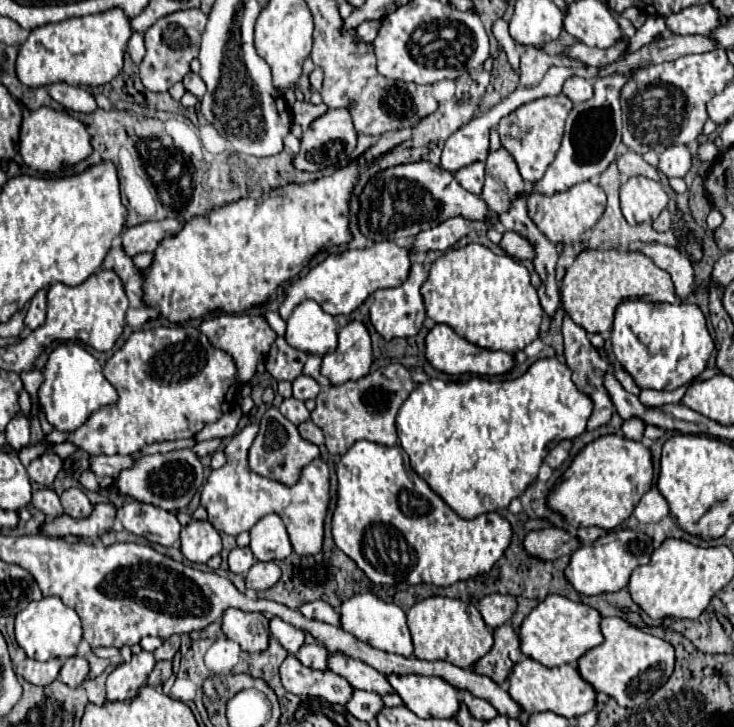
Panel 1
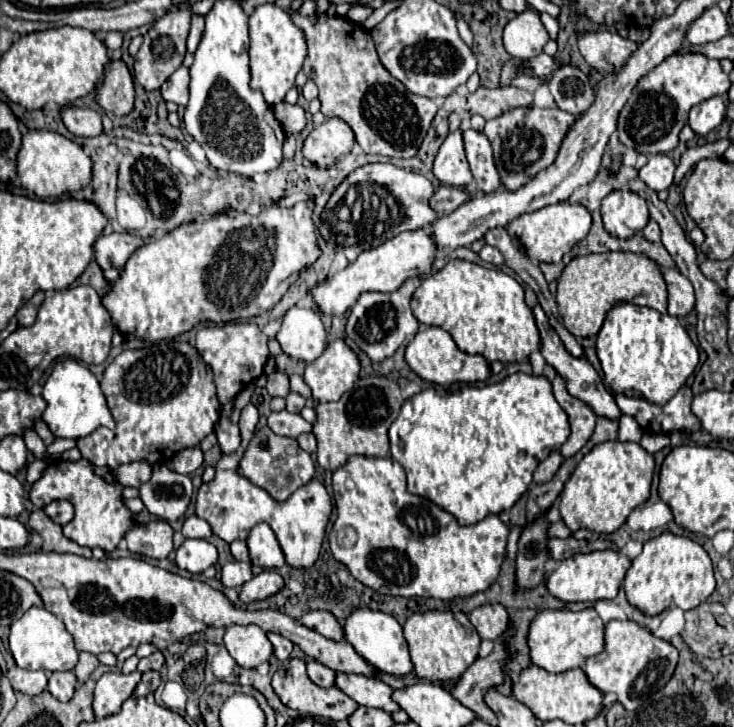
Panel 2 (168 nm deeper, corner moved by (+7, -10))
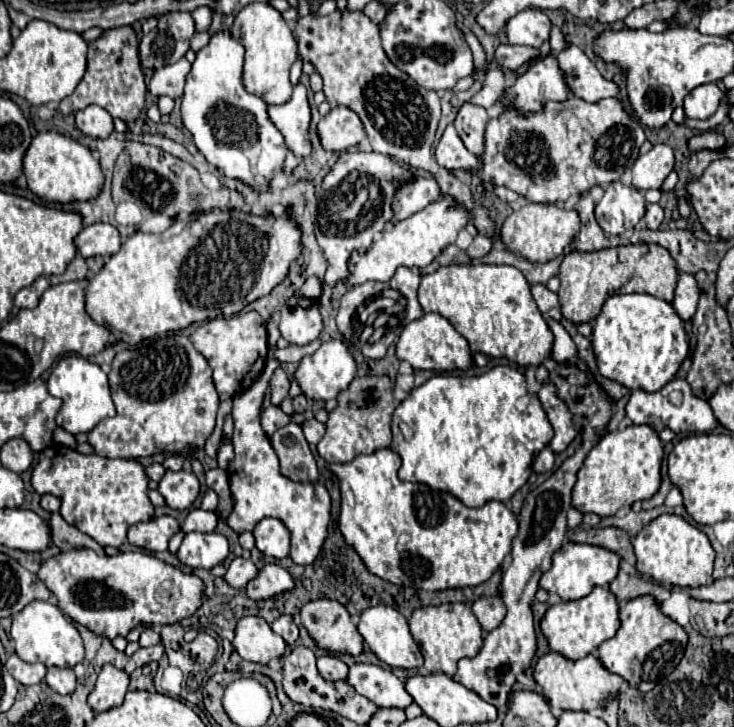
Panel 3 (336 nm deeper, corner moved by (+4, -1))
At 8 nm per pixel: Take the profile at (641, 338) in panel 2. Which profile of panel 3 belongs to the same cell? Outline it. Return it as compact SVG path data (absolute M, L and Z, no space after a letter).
M616 294L610 296L600 316L594 320L592 346L600 374L630 390L658 392L666 382L676 378L682 362L690 354L684 320L672 304L650 294Z

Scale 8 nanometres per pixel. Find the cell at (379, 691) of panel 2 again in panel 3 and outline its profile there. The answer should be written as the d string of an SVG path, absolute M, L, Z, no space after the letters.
M352 664L346 680L358 694L366 696L380 708L406 708L412 704L412 696L404 690L404 682L396 678L390 668Z

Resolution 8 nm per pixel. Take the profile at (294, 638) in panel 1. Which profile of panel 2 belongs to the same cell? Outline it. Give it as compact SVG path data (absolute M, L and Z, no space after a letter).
M269 633L267 637L269 637L269 641L271 641L273 647L275 647L275 657L277 657L279 661L287 661L289 655L291 655L293 643L291 643L289 639L285 639L283 635L277 635L277 633Z

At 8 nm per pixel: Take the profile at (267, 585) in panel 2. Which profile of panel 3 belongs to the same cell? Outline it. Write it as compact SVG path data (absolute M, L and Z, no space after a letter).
M266 564L258 572L258 576L248 582L246 592L248 592L248 598L252 600L264 600L264 598L272 598L292 588L294 588L294 580L282 566Z

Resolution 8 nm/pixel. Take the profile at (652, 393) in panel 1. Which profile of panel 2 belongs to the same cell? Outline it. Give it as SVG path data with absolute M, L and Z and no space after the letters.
M629 415L619 417L619 441L639 441L641 435L643 435L643 431L641 431L639 423L635 423L635 419L631 419Z

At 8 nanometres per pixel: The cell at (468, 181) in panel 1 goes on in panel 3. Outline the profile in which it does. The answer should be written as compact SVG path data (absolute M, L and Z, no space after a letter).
M418 176L412 182L402 184L396 190L394 196L394 212L398 220L404 220L418 210L424 210L430 202L436 202L442 196L440 186L434 182L434 178L422 178Z

